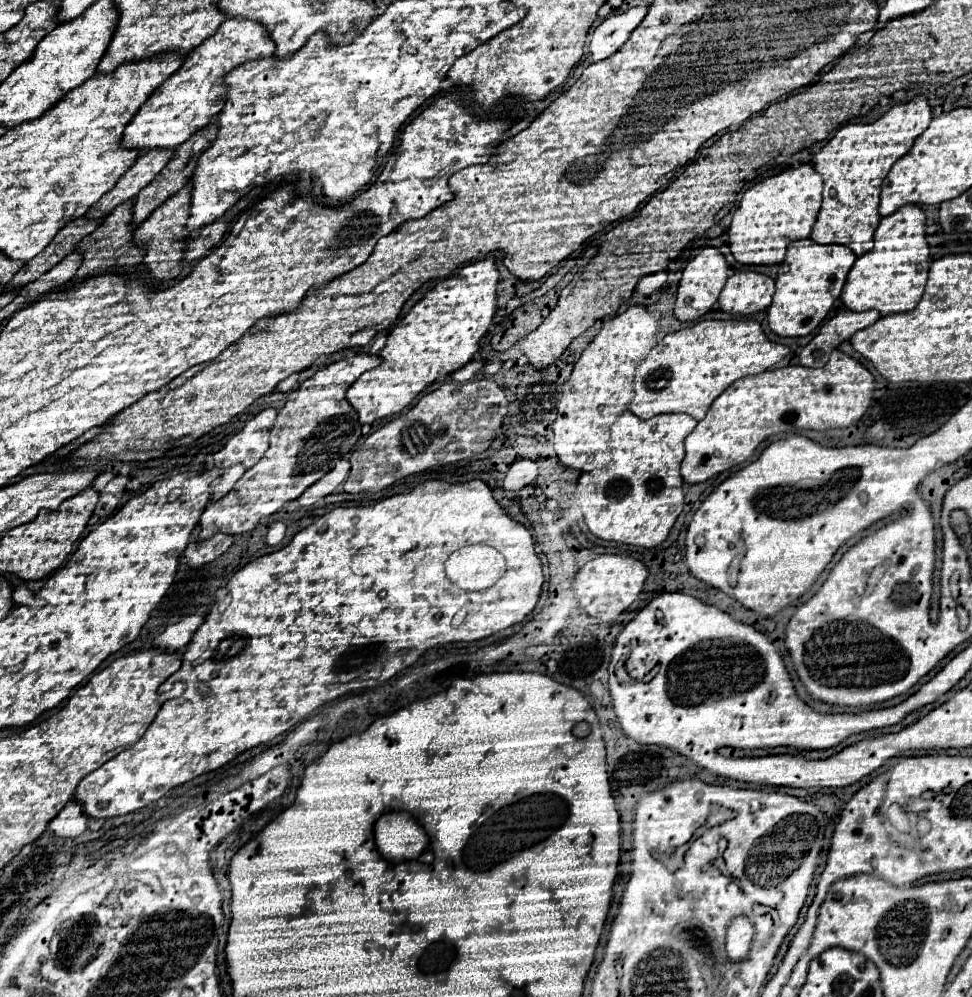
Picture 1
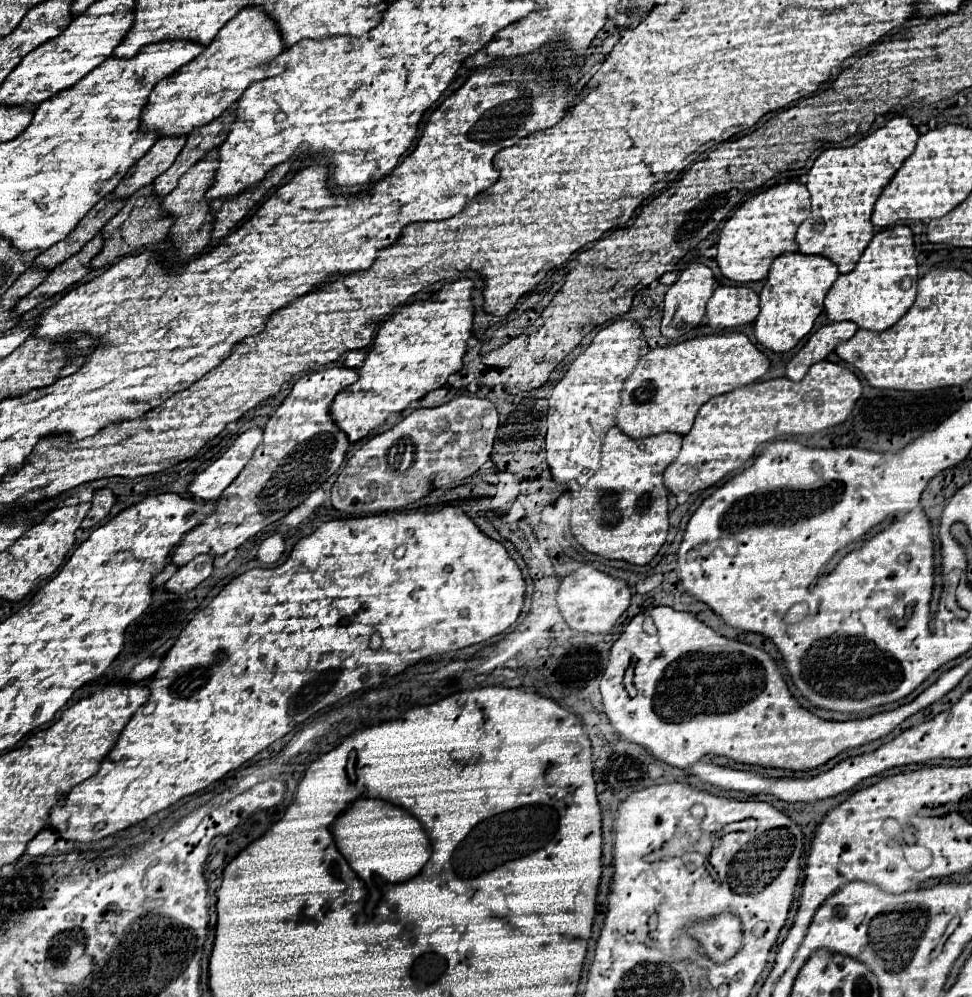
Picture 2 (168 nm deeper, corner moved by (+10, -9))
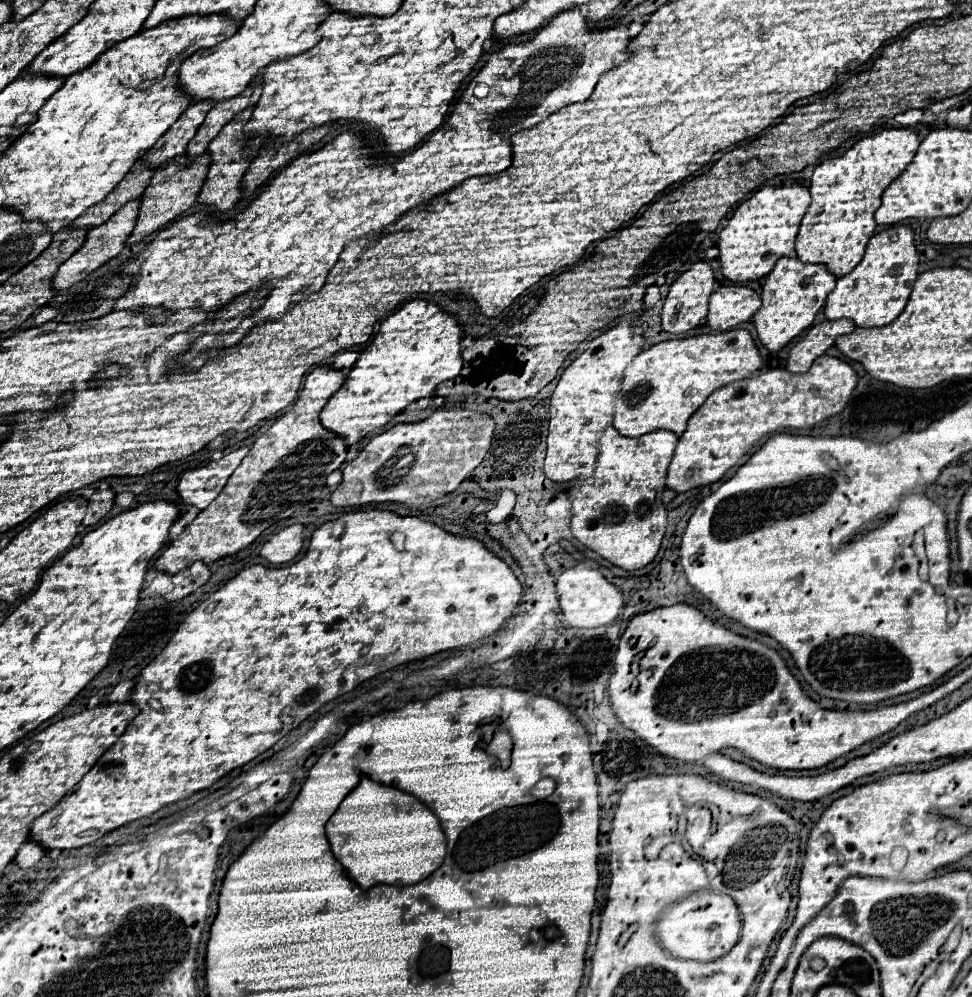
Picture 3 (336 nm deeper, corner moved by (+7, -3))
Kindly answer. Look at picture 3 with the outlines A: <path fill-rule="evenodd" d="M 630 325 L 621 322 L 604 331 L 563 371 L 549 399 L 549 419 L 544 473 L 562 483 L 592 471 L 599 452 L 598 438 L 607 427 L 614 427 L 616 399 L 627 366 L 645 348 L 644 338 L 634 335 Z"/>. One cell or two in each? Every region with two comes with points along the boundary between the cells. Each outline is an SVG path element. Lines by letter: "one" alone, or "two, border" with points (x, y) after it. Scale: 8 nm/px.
A: one

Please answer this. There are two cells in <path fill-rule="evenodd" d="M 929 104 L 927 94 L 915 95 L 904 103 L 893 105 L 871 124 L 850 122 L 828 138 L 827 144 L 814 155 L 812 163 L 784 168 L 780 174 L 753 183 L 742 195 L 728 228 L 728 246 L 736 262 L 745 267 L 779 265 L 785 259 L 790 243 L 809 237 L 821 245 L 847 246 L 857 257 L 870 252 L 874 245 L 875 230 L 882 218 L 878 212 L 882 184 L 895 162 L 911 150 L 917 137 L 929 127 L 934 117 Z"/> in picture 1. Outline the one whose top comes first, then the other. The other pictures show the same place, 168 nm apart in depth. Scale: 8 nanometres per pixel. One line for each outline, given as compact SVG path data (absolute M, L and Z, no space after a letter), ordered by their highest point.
M927 94L915 95L904 103L893 105L886 114L871 124L850 122L837 129L833 137L828 138L827 144L812 159L814 170L823 177L824 181L821 208L810 235L814 242L821 245L847 246L857 257L873 249L874 233L882 218L878 212L882 184L895 162L911 150L917 137L929 127L934 117L929 104Z
M812 163L784 168L780 174L753 183L742 195L728 228L728 246L736 262L745 267L781 264L790 243L810 237L822 204L823 184Z

